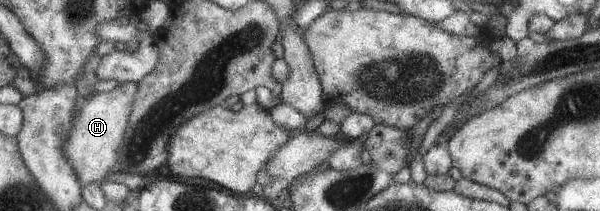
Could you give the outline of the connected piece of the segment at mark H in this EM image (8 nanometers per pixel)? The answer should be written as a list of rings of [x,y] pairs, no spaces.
[[[119,83],[110,92],[90,94],[72,116],[72,128],[68,130],[64,144],[60,146],[60,154],[64,154],[64,158],[68,160],[80,186],[102,182],[110,167],[118,161],[118,146],[124,136],[135,93],[136,83]]]

